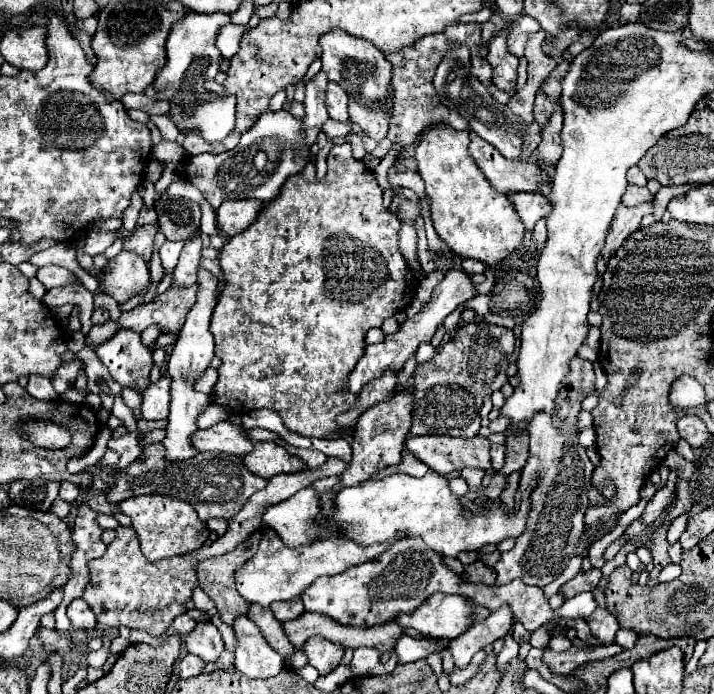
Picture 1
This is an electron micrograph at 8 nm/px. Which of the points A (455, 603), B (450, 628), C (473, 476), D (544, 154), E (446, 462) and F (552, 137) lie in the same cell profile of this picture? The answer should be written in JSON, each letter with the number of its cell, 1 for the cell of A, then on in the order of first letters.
{"A":1,"B":1,"C":2,"D":3,"E":4,"F":3}

